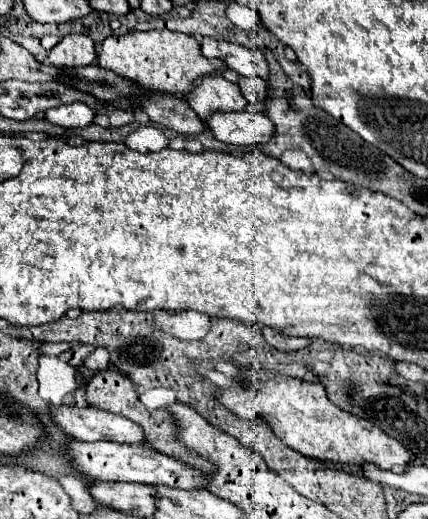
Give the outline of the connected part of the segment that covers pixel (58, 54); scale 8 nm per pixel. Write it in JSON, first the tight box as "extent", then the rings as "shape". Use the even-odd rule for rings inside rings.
{"extent":[49,34,95,66],"shape":[[[69,34],[49,50],[55,66],[85,66],[95,62],[95,44],[85,34]]]}

